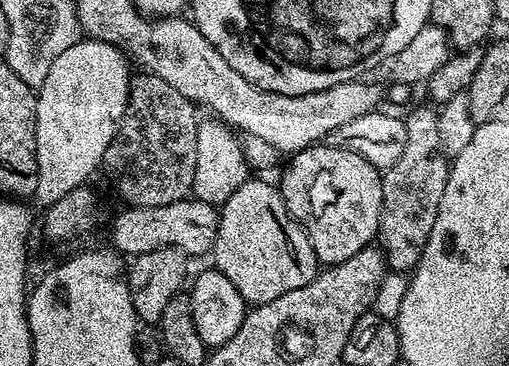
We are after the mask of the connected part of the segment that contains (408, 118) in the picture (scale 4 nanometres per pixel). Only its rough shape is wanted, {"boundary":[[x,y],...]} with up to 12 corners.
{"boundary":[[437,110],[404,115],[403,156],[381,176],[376,241],[416,270],[451,162]]}

